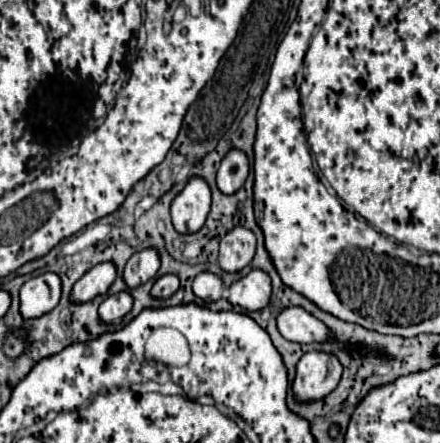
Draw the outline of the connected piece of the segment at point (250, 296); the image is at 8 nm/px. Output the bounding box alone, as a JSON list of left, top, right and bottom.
[228,268,272,312]

